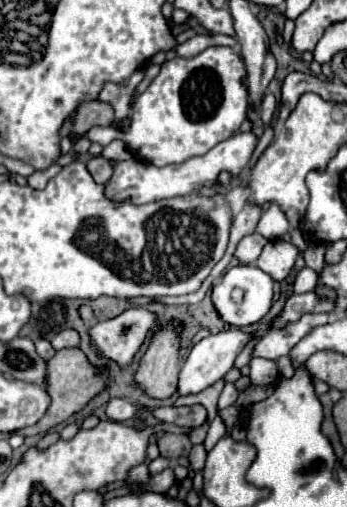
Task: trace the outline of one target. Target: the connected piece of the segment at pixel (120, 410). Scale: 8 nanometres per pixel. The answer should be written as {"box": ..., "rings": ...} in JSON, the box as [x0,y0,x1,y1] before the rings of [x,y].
{"box":[107,399,141,421],"rings":[[[111,399],[107,405],[107,417],[113,421],[127,421],[137,417],[141,407],[137,403],[129,403],[127,399]]]}

